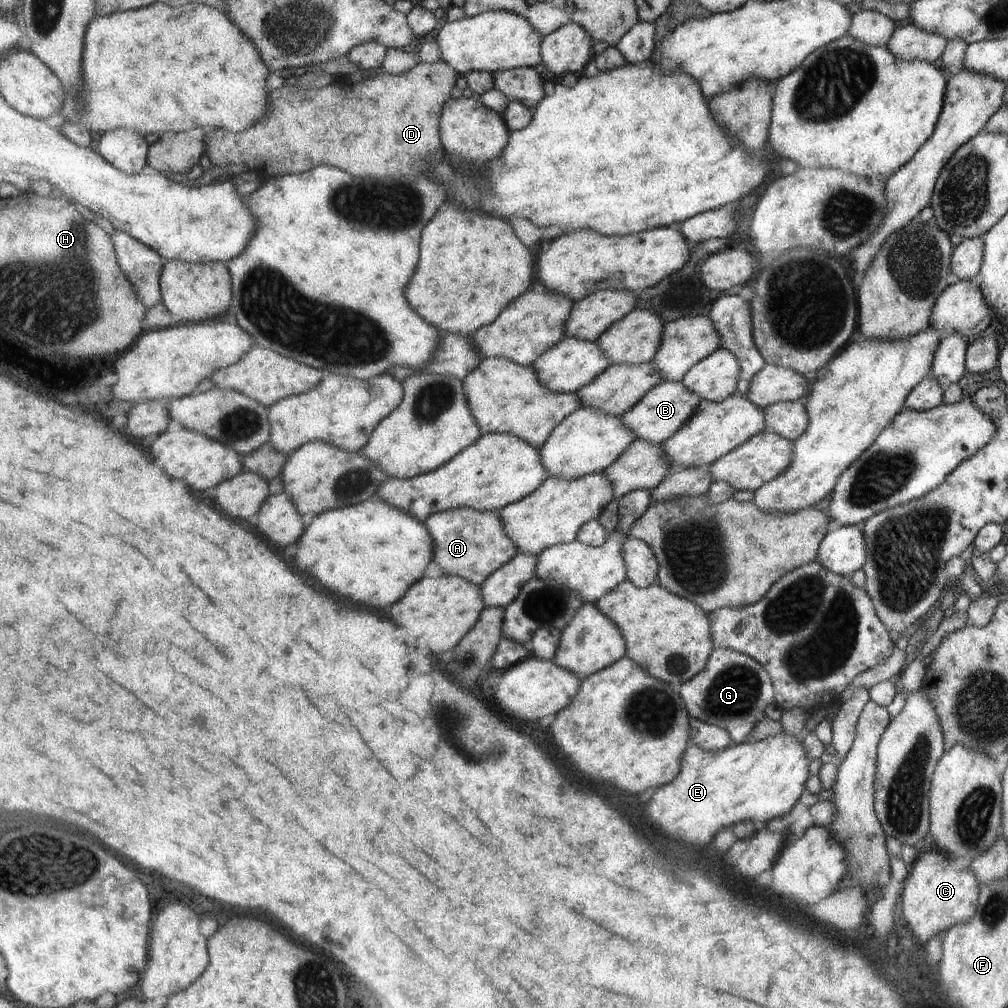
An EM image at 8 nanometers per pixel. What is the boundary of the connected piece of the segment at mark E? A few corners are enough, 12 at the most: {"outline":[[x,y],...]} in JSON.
{"outline":[[801,739],[704,751],[647,814],[705,846],[729,824],[787,816],[805,792]]}

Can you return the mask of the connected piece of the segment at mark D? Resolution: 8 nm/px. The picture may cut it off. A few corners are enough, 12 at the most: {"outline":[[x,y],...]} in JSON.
{"outline":[[447,62],[269,94],[215,166],[410,179],[443,164]]}

